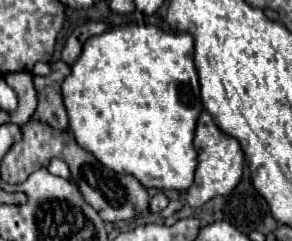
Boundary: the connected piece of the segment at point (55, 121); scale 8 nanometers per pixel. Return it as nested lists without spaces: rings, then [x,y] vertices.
[[[57,61],[51,63],[51,75],[47,77],[39,77],[33,75],[35,81],[35,89],[37,91],[47,91],[47,99],[39,99],[39,105],[35,109],[33,119],[37,121],[45,121],[55,129],[67,129],[67,111],[63,105],[63,95],[61,95],[61,83],[63,79],[69,75],[69,65],[65,61]]]

